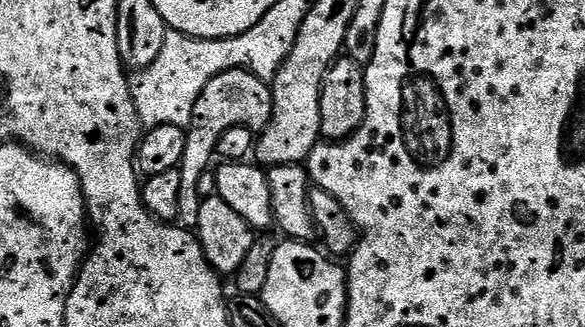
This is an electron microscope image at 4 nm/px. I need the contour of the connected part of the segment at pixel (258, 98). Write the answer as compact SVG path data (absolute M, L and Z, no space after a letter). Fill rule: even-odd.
M240 69L220 73L216 77L212 77L212 81L208 81L208 85L204 85L204 93L200 93L200 97L192 109L192 121L189 127L185 128L184 157L181 167L178 168L180 173L180 201L178 202L177 222L181 226L187 229L197 228L200 205L204 198L198 192L200 189L200 173L204 173L211 166L210 155L212 159L212 156L217 152L220 133L224 133L227 129L233 127L247 127L250 131L260 133L270 124L270 118L272 117L272 93L270 88L271 84L267 80L256 77L250 71Z

